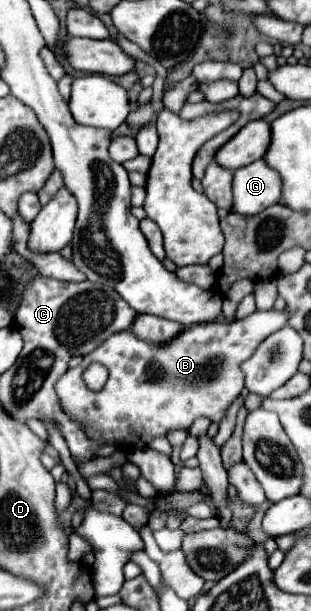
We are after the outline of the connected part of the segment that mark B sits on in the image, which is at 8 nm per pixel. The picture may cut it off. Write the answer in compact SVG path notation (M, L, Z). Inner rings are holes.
M256 310L230 324L208 322L206 326L186 326L172 342L160 346L134 336L130 330L122 330L88 352L76 368L68 368L56 382L60 406L82 426L90 440L116 446L122 452L146 448L154 438L166 436L170 430L188 430L200 416L220 422L228 406L244 390L240 364L254 354L264 338L284 328L286 318L286 312ZM92 362L104 364L110 372L108 382L98 392L88 390L82 380L82 372Z

